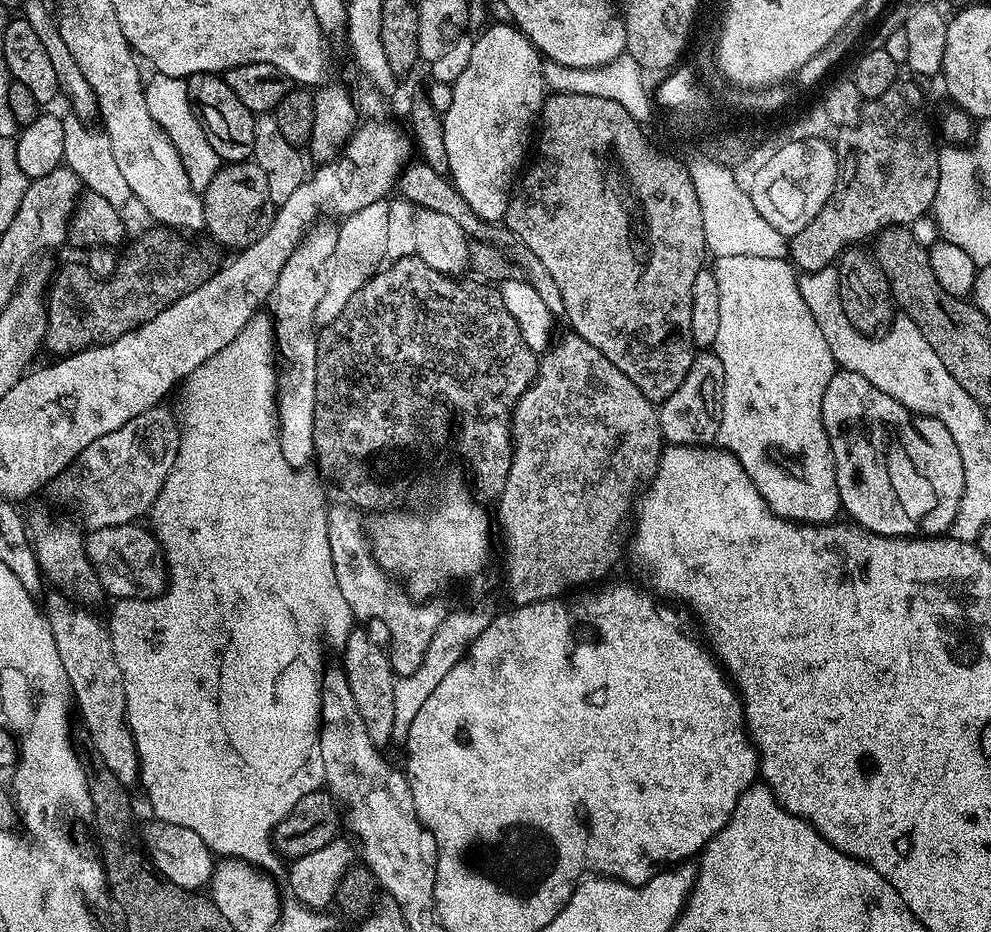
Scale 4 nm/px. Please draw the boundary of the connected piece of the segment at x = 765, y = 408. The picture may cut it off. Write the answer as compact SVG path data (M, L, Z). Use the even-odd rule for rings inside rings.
M715 257L711 270L718 282L718 338L714 351L722 362L724 371L719 447L734 458L738 458L742 470L746 470L750 482L754 482L758 494L762 496L772 515L781 516L784 520L794 520L798 524L831 524L839 517L836 515L841 515L842 509L834 454L830 450L828 435L822 426L822 394L826 394L826 386L832 375L838 371L838 365L834 354L830 354L830 346L826 346L826 338L822 338L822 330L818 330L818 322L814 322L814 314L810 314L810 306L802 302L797 269L787 259L778 257Z

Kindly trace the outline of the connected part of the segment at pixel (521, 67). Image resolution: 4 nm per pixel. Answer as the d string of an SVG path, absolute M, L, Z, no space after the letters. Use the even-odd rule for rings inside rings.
M492 22L473 39L470 62L466 65L466 70L462 70L460 77L451 85L431 83L430 92L427 91L426 96L431 106L442 114L451 182L458 190L458 194L466 198L466 206L470 206L470 210L474 210L474 214L482 220L489 222L504 220L510 189L525 163L524 147L528 144L528 131L531 128L533 131L540 109L544 107L546 87L543 70L544 64L540 53L524 37L523 32L508 22Z

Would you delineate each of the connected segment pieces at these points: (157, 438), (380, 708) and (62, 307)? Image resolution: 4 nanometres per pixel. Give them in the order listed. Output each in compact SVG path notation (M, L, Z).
M157 406L138 414L138 418L130 418L126 426L118 426L118 430L94 438L94 442L82 450L75 468L78 475L84 476L84 481L79 484L68 480L60 492L64 496L80 495L85 529L130 524L151 509L166 482L166 474L170 474L170 466L174 466L174 458L178 458L180 445L177 413L164 407Z
M353 627L348 640L342 646L342 670L350 682L354 703L358 705L358 714L362 714L362 722L366 722L366 734L370 734L377 746L391 745L394 734L394 688L397 675L392 668L391 655L386 651L385 645L380 645L370 633L363 632L360 628L363 627Z
M152 226L145 236L140 236L132 245L127 245L128 253L119 257L116 265L116 272L102 281L97 278L87 263L68 264L60 268L51 277L48 291L46 293L46 307L48 310L48 329L44 335L44 348L47 351L56 353L57 357L67 356L81 348L90 348L97 344L103 344L110 340L117 340L122 334L150 322L166 306L178 302L190 290L194 290L204 283L214 271L214 264L211 264L204 256L191 252L169 229L163 226Z

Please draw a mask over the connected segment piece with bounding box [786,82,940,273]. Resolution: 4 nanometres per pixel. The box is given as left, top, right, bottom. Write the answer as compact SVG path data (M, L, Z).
M897 82L893 88L886 90L886 94L867 101L856 126L841 131L837 136L840 137L835 137L834 147L836 157L840 159L840 179L836 181L836 189L832 191L832 199L829 200L826 206L822 206L822 210L818 210L816 217L814 217L799 234L791 237L791 239L787 241L787 259L791 261L801 273L817 272L823 268L835 265L841 252L864 242L860 240L866 239L867 236L869 236L869 238L875 237L877 234L883 232L885 228L915 225L915 220L922 219L924 215L927 217L929 213L931 213L932 203L938 194L938 158L940 157L938 151L938 136L934 131L933 121L932 124L928 121L928 112L924 109L924 92L918 85Z

